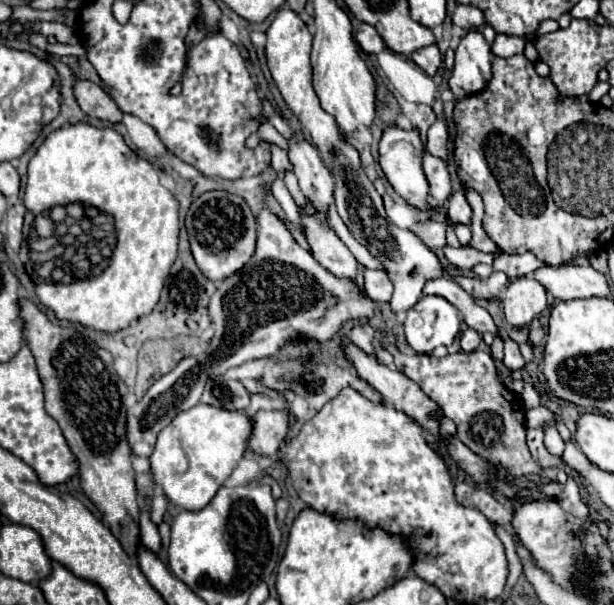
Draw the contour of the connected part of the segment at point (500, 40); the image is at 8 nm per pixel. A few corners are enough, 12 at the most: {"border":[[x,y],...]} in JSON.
{"border":[[497,34],[491,52],[499,58],[523,54],[533,37]]}

